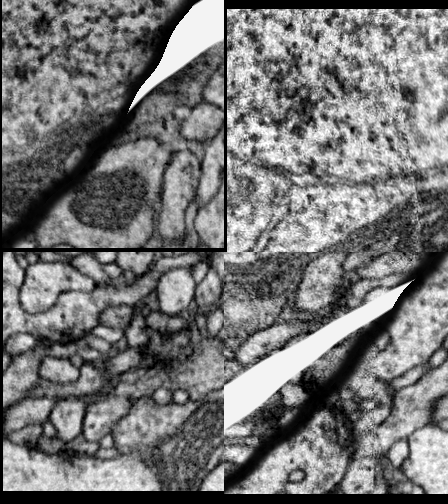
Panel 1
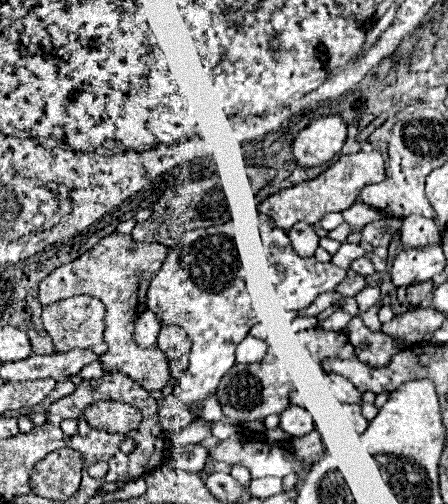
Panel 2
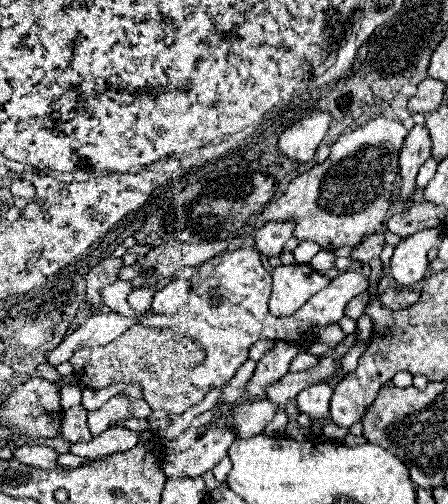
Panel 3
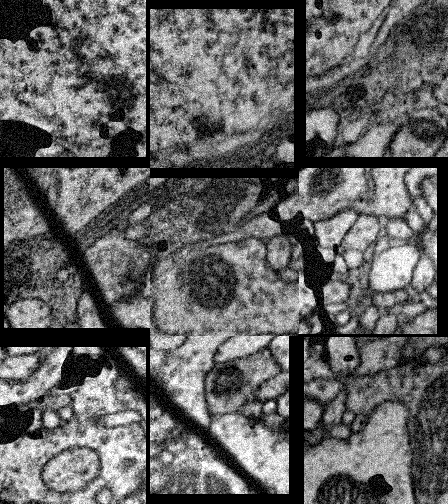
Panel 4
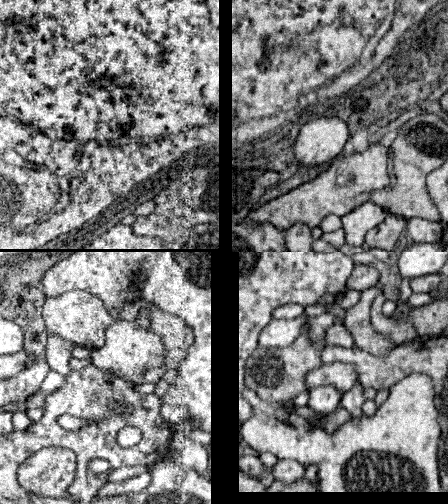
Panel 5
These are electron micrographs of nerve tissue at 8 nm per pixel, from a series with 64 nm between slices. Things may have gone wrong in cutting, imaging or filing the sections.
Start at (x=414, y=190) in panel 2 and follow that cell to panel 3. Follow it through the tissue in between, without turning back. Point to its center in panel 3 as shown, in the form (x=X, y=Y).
(x=418, y=148)

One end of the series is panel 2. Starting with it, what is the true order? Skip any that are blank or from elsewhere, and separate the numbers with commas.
2, 5, 4, 1, 3

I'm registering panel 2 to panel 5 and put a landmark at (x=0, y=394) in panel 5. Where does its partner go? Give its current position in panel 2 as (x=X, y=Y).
(x=5, y=399)

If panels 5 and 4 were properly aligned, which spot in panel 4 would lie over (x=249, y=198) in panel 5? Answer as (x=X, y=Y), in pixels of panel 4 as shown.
(x=234, y=214)

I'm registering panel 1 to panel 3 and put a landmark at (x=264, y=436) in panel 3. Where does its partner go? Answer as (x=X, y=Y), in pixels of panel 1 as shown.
(x=16, y=442)

